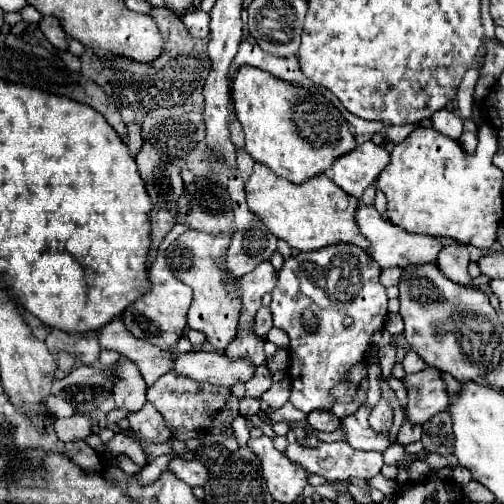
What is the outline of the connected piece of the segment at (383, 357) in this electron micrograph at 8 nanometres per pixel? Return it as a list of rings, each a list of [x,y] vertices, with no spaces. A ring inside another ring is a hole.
[[[388,344],[379,349],[379,364],[382,369],[382,375],[388,377],[391,375],[394,366],[397,348],[392,344]]]

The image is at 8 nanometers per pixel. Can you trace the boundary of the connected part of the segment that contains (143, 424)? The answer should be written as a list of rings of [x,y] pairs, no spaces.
[[[144,403],[140,411],[130,411],[128,421],[130,421],[132,433],[138,439],[152,441],[152,443],[164,443],[172,439],[172,431],[168,431],[162,415],[156,411],[152,403]]]

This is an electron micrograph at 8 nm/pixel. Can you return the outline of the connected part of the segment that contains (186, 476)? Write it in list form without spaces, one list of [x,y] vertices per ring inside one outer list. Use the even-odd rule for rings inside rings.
[[[174,457],[168,463],[168,469],[176,473],[176,477],[180,477],[184,483],[188,483],[190,487],[204,487],[204,483],[208,481],[208,469],[202,465],[202,461],[198,459],[182,459],[182,457]]]

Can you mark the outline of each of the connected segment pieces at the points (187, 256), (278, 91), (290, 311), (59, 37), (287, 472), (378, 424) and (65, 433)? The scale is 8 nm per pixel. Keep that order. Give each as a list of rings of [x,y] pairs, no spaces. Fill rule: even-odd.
[[[188,229],[164,253],[176,279],[190,285],[194,291],[194,301],[188,311],[188,327],[202,331],[208,343],[218,351],[222,351],[232,341],[232,335],[236,335],[236,319],[240,315],[240,303],[236,303],[236,299],[228,299],[228,291],[224,291],[224,283],[232,279],[222,271],[222,255],[228,243],[230,235],[208,235],[204,231]]]
[[[242,65],[232,81],[230,97],[234,101],[234,113],[246,135],[246,153],[254,161],[270,167],[274,175],[292,183],[302,183],[326,171],[336,157],[356,147],[342,103],[328,89],[322,89],[320,93],[316,89],[298,87],[276,79],[258,67]]]
[[[336,243],[322,247],[318,251],[306,251],[298,253],[296,257],[290,257],[284,261],[282,269],[278,271],[278,283],[272,289],[272,303],[270,311],[274,315],[274,327],[284,329],[290,337],[290,383],[292,383],[292,393],[290,393],[290,403],[304,411],[310,413],[314,409],[330,409],[336,399],[330,397],[330,389],[344,381],[344,373],[358,361],[362,361],[364,351],[372,345],[372,333],[384,329],[384,319],[388,315],[388,297],[386,289],[378,281],[380,277],[380,267],[372,263],[372,259],[366,255],[364,249],[352,245],[352,243]],[[312,309],[316,317],[316,329],[308,331],[302,323],[302,311]],[[346,317],[352,317],[352,325],[346,327],[342,321]]]
[[[42,17],[40,19],[40,23],[38,23],[38,27],[40,27],[40,31],[44,33],[44,37],[56,47],[56,49],[62,49],[62,51],[66,51],[66,33],[64,33],[64,29],[62,29],[62,25],[60,25],[60,21],[56,19],[56,17]]]
[[[262,435],[258,439],[250,439],[248,447],[260,459],[262,475],[268,487],[268,493],[274,501],[280,503],[294,503],[300,499],[302,489],[308,485],[308,473],[302,467],[296,467],[288,461],[288,457],[274,449],[272,439]]]
[[[380,399],[378,403],[376,403],[376,407],[372,409],[372,413],[370,413],[370,425],[374,425],[374,431],[376,433],[386,433],[388,429],[390,429],[390,425],[392,425],[392,407],[388,405],[388,401],[384,401],[384,399]]]
[[[72,415],[68,419],[56,419],[54,431],[62,441],[78,441],[90,435],[92,421],[84,415]]]

